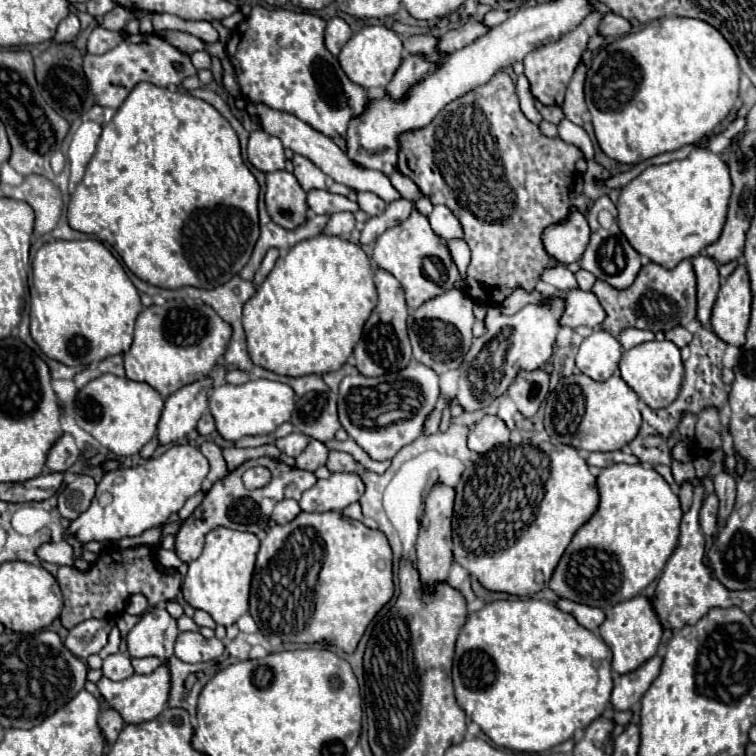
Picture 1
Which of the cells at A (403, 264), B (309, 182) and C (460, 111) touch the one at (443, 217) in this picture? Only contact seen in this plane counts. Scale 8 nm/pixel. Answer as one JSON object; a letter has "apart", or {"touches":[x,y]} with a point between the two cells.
{"A":{"touches":[433,230]},"B":"apart","C":{"touches":[454,215]}}

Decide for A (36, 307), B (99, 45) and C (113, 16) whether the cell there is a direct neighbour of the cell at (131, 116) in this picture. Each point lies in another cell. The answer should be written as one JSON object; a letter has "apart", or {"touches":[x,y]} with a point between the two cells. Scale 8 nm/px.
{"A":{"touches":[102,243]},"B":"apart","C":"apart"}

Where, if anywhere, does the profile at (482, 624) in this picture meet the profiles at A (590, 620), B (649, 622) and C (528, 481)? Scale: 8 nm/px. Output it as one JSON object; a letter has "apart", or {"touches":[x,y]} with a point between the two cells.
{"A":{"touches":[574,619]},"B":{"touches":[610,651]},"C":{"touches":[527,597]}}

